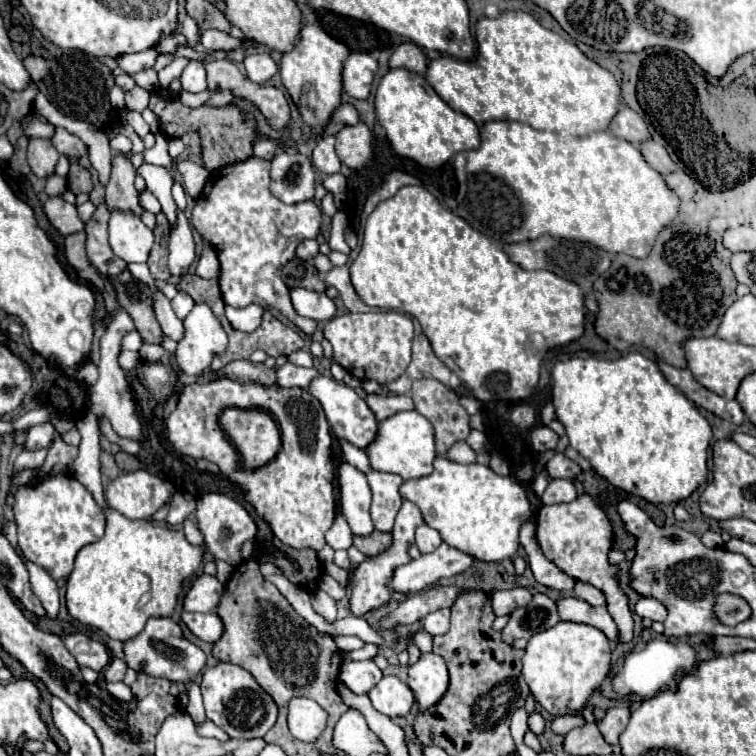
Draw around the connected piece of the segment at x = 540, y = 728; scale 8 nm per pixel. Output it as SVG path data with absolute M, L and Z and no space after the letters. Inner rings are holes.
M533 710L533 712L529 714L529 730L531 730L533 734L537 734L537 736L541 736L541 734L545 732L545 720L543 720L543 716L539 714L539 710Z

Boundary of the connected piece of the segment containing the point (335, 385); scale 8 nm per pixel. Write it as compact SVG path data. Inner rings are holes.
M319 374L317 378L311 380L309 392L321 402L327 422L329 422L333 434L337 434L337 438L345 438L347 442L351 442L359 448L365 448L365 444L369 444L369 440L373 440L373 436L377 434L377 420L375 420L373 412L369 412L365 400L361 396L357 396L357 392L353 388L349 388L345 382L333 380L331 376Z

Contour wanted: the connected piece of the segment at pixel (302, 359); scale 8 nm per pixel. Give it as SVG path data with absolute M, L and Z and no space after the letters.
M297 350L297 352L289 354L289 362L297 364L297 366L307 366L307 368L313 366L313 358L311 358L311 354L305 352L305 350Z

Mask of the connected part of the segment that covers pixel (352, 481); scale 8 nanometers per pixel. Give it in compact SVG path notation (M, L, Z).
M341 462L337 466L337 484L341 494L341 514L347 520L353 534L367 536L371 534L373 522L369 516L369 504L371 504L371 490L367 484L367 478L361 470L355 466Z

